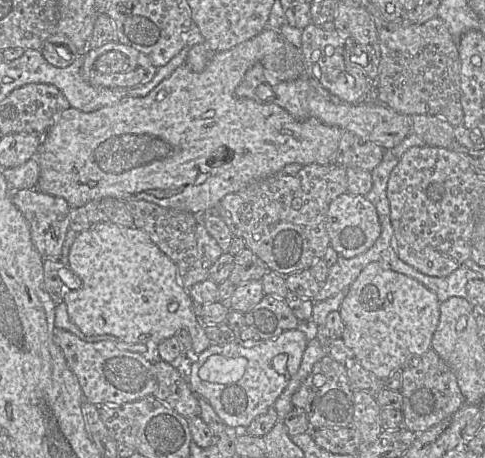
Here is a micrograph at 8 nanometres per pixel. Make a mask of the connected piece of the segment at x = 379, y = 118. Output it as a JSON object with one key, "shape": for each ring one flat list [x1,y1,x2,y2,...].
{"shape":[[303,77,271,85,273,97,270,102,285,109,298,121,315,118,326,125,352,132,364,140,377,143,385,150,394,148,412,133,410,116,398,113,378,102,344,103,331,96,313,79]]}

